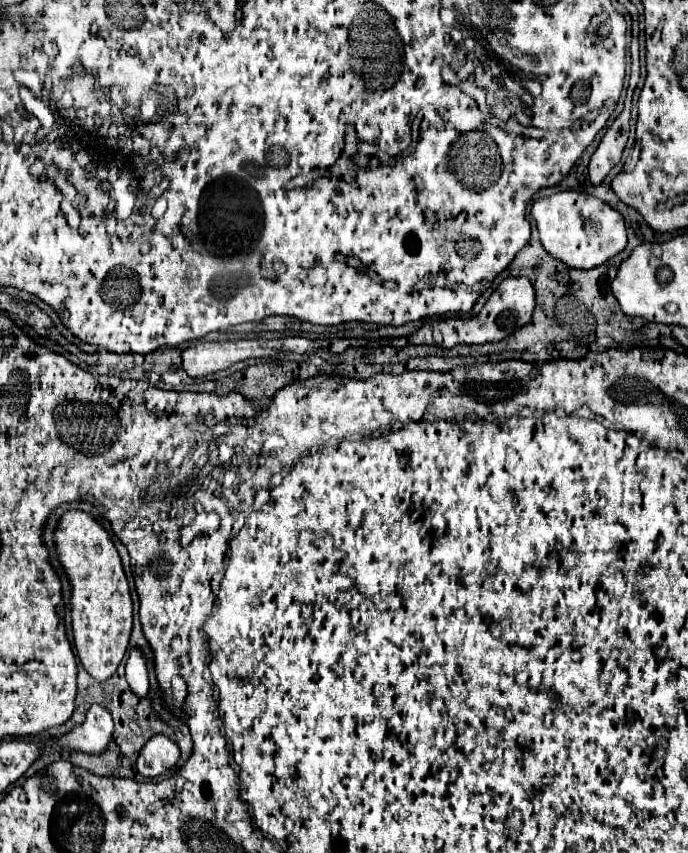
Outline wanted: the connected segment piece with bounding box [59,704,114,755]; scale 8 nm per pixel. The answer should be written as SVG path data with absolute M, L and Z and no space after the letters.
M99 704L91 705L83 725L75 727L71 733L59 737L59 745L65 749L79 749L85 753L101 753L111 741L114 722L111 713Z

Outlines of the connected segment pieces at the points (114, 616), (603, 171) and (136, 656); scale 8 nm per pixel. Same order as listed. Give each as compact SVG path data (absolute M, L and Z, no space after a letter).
M69 509L55 529L55 553L71 583L73 643L85 671L97 681L109 679L121 663L131 634L131 595L119 551L109 533L89 513Z
M627 91L627 101L625 101L625 109L623 113L613 121L613 125L607 129L605 137L601 139L597 151L591 155L591 163L589 163L589 177L595 185L599 185L607 173L621 161L621 153L625 149L627 137L629 137L629 121L631 121L631 99L633 93Z
M133 649L127 661L127 683L129 689L137 697L145 697L149 691L149 679L147 679L147 661L139 649Z

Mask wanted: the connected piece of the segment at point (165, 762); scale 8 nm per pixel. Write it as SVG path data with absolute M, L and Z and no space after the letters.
M155 735L139 753L139 773L157 777L173 769L179 761L179 747L165 735Z

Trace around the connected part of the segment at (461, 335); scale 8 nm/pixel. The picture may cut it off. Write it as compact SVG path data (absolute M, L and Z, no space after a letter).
M509 277L505 279L495 293L489 297L479 315L467 319L445 319L445 347L455 347L459 343L489 343L501 341L521 327L529 325L535 307L535 291L529 279L525 277Z

